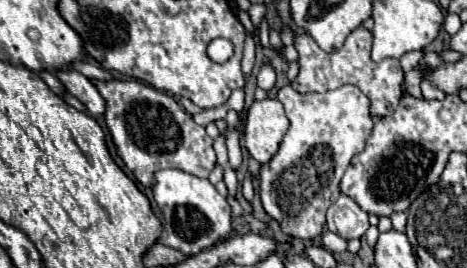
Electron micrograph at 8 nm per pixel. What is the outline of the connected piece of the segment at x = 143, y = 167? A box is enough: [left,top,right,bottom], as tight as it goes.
[94,80,216,186]

